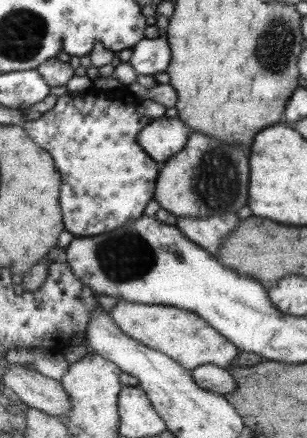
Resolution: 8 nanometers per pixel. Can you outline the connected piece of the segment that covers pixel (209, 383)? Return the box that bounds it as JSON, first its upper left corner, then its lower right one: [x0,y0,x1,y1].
[191,364,239,396]

